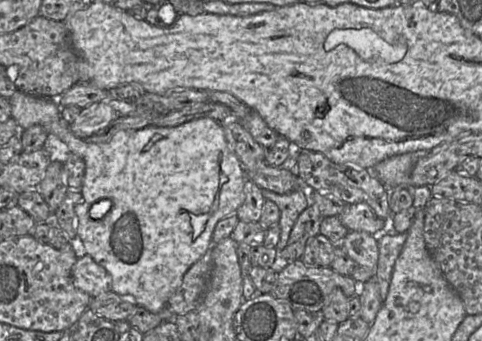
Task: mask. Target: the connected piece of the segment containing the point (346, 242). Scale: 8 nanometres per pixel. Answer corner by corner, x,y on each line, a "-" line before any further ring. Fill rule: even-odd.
349,231
342,240
341,247
358,265
376,269
379,245
373,235
364,231

